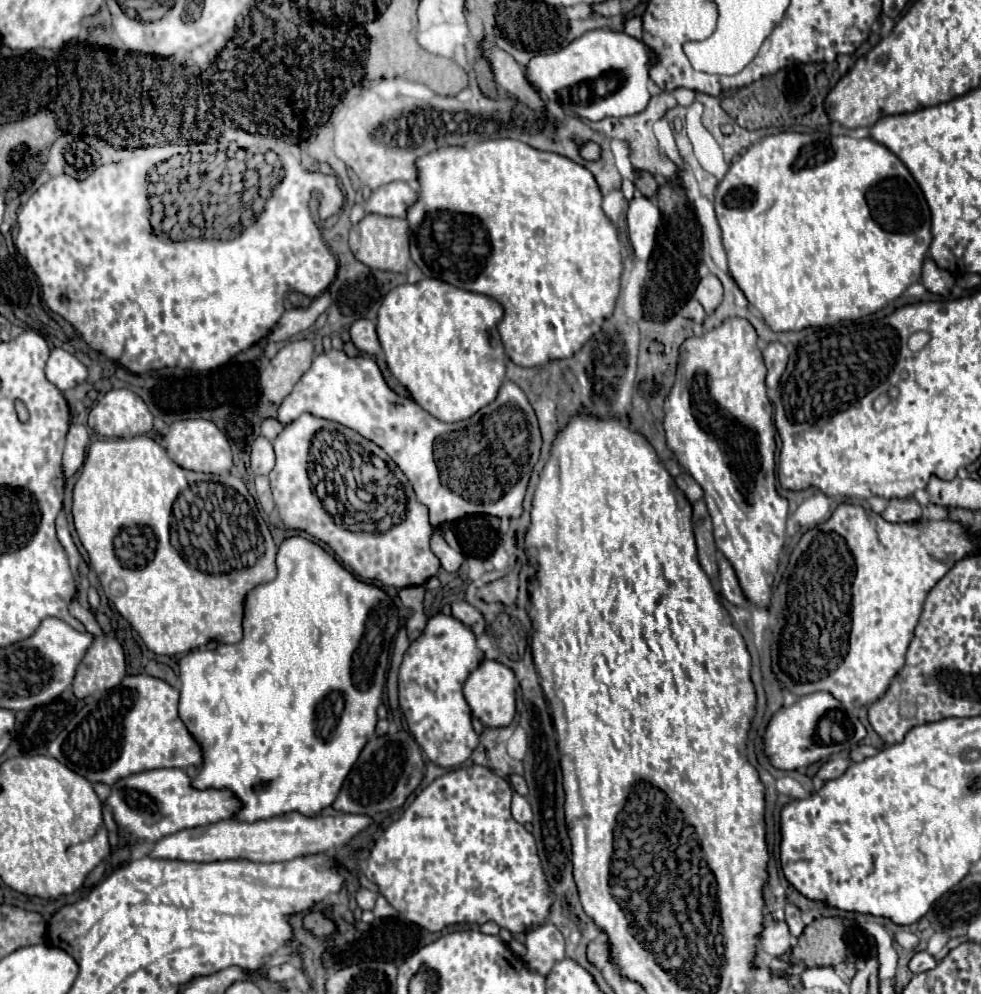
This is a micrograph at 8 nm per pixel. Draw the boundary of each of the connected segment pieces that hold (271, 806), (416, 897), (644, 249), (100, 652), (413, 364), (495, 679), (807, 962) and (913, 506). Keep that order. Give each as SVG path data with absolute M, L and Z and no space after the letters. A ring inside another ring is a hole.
M291 537L283 541L283 545L277 551L277 577L271 583L263 583L255 587L255 591L247 595L247 615L243 619L243 633L245 633L243 639L235 645L219 645L215 651L195 649L179 661L179 679L181 679L179 717L203 751L203 763L199 767L197 777L193 779L193 787L195 789L229 789L241 803L241 809L235 813L235 819L245 821L245 823L271 819L271 817L291 813L291 811L299 811L307 817L315 817L325 807L333 805L333 801L337 799L341 791L345 777L349 775L353 763L357 761L361 749L365 747L367 737L375 733L377 707L379 707L383 687L385 687L385 673L387 673L387 663L389 663L391 641L397 629L399 629L399 609L393 603L393 599L387 597L383 589L357 581L329 553L325 553L319 545L303 537ZM361 649L369 651L369 659L365 659L359 653Z
M481 765L461 767L461 769L445 773L443 777L437 777L429 787L425 787L415 797L415 801L407 807L407 811L379 835L379 839L375 841L375 847L371 849L371 855L369 855L369 867L365 871L367 879L371 879L373 883L379 885L383 897L389 901L389 905L393 905L399 911L399 915L403 919L407 919L415 925L421 925L427 931L441 931L441 929L445 929L449 925L457 925L457 923L483 925L487 921L493 921L499 927L509 929L513 935L517 935L517 933L527 933L535 925L545 925L549 919L549 913L551 913L551 905L555 903L555 893L547 881L545 871L543 871L533 835L521 823L517 823L511 815L511 795L513 795L513 789L511 789L509 781L495 775L491 769L481 767Z
M635 193L635 197L629 201L627 225L629 225L631 245L639 261L649 261L651 251L655 247L659 221L661 215L655 201L643 197L641 193Z
M99 635L87 649L73 681L75 697L83 699L97 689L111 689L125 677L125 653L115 637Z
M421 279L415 285L405 283L387 293L387 299L383 299L379 307L377 335L391 373L411 393L411 397L439 421L457 423L493 403L503 385L505 349L497 333L501 317L503 307L487 295L463 291L439 279Z
M483 659L475 671L469 673L463 695L473 711L473 715L487 727L505 727L515 715L515 675L509 667L499 661Z
M821 917L805 927L799 943L791 951L791 963L803 967L841 965L847 959L847 945L843 939L845 925L839 917Z
M891 499L883 511L883 519L891 523L915 523L921 519L921 505L915 499Z

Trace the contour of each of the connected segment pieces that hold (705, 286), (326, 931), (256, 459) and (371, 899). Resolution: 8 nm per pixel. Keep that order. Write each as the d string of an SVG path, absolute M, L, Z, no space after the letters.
M707 275L699 281L697 289L695 289L695 299L703 305L705 313L713 313L721 301L723 301L723 287L721 281L715 275Z
M317 911L307 915L307 919L305 919L305 927L307 927L307 929L311 929L313 933L317 933L317 935L323 935L323 937L331 935L331 933L333 933L333 929L335 929L333 921L325 919L325 917L323 917L321 913L317 913Z
M259 437L251 445L251 469L255 475L269 475L275 467L275 451L269 439Z
M359 889L357 891L357 904L363 911L371 911L375 907L375 893L369 889Z

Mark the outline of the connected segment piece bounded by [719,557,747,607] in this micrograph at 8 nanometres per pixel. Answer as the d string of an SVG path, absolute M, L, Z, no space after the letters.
M725 557L719 559L719 579L721 579L721 593L725 595L725 599L737 607L745 607L745 603L747 603L745 593L739 585L735 569L731 567L731 563Z

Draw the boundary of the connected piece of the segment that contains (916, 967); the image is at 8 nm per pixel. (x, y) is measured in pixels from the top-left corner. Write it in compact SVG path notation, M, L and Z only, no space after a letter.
M927 951L915 953L915 957L909 961L909 969L911 969L915 975L917 975L917 973L923 973L923 971L929 971L929 969L933 969L935 965L937 965L935 957L929 955Z

